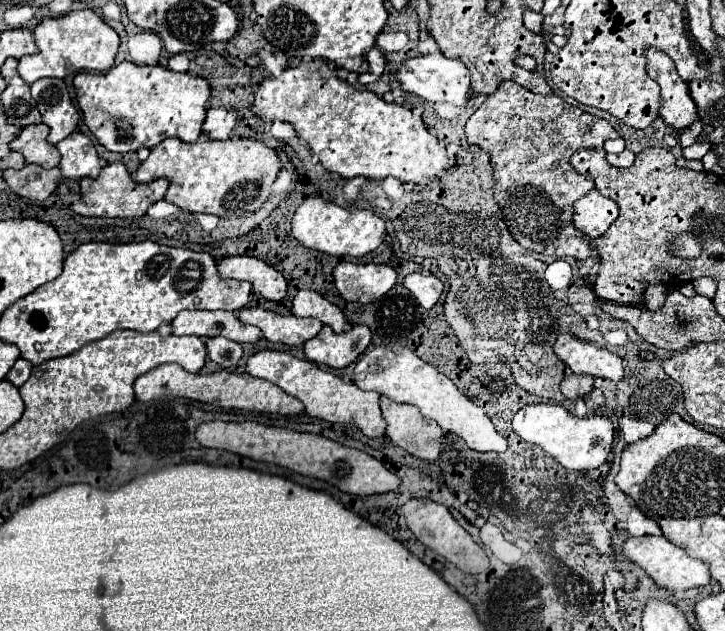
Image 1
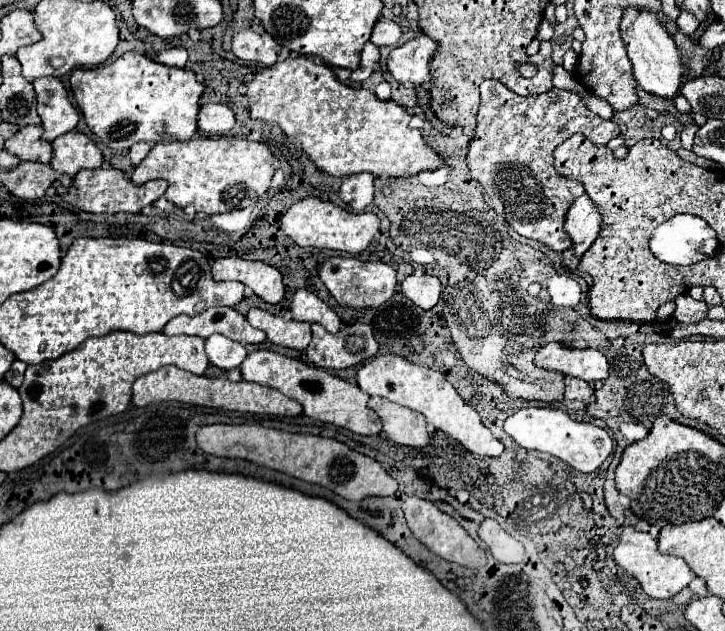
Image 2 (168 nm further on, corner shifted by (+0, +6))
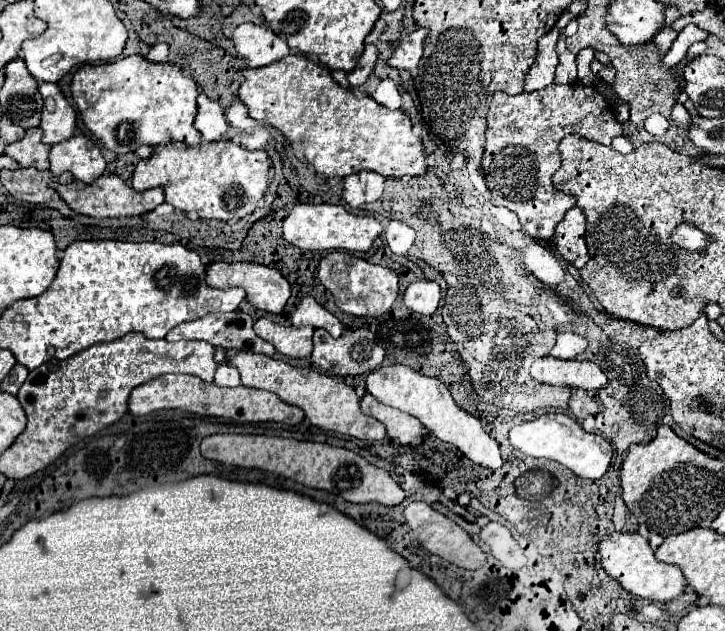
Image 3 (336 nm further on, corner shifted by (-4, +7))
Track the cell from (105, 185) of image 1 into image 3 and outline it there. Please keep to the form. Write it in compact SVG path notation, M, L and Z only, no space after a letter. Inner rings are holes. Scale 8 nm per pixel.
M103 173L93 183L71 181L67 185L53 183L53 187L61 195L61 199L73 211L83 213L83 215L89 215L89 217L97 217L97 219L103 219L103 217L133 217L133 215L141 215L141 213L147 213L147 211L155 209L159 203L165 201L165 191L161 187L153 187L153 189L147 189L147 191L135 191L133 187L129 187L115 173Z

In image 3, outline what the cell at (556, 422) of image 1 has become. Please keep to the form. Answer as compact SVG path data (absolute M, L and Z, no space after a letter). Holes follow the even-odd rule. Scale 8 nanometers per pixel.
M545 413L533 421L519 423L509 431L509 441L515 449L523 451L525 455L553 459L553 461L565 465L575 475L585 477L585 479L603 477L611 463L611 457L613 457L611 443L605 437L601 437L597 433L587 433L573 417L569 417L565 413Z

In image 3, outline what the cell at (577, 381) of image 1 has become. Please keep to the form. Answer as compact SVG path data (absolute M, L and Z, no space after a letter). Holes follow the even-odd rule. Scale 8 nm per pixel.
M571 389L571 399L569 399L569 409L577 419L583 419L585 415L597 415L601 409L601 401L597 395L583 391L583 389Z

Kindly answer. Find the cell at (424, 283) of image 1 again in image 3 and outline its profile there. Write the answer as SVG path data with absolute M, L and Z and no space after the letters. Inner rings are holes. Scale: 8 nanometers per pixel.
M419 279L415 283L411 283L405 293L403 293L403 303L411 309L411 311L417 311L417 313L423 313L423 315L433 315L437 305L439 305L439 299L441 299L441 289L435 281L429 281L429 279Z

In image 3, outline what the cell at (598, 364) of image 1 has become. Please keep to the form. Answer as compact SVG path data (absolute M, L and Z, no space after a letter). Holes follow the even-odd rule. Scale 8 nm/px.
M539 357L531 365L531 377L547 385L579 387L585 391L599 391L607 385L607 375L593 361Z

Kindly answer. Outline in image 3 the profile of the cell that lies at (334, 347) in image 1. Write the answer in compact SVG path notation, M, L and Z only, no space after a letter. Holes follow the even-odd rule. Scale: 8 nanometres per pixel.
M317 329L313 335L313 343L315 343L315 349L311 353L313 365L317 365L319 369L331 375L345 377L345 375L369 373L381 365L383 355L385 355L383 347L375 341L375 335L369 329L349 329L339 339L333 339L329 333L325 333L325 329Z

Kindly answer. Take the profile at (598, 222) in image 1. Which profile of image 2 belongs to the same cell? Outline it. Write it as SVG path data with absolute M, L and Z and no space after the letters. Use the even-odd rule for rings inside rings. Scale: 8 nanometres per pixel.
M587 194L579 196L571 204L565 218L565 232L573 242L571 248L577 258L581 258L595 242L599 228L601 228L601 216L597 214L597 208L593 206L593 202L589 202Z

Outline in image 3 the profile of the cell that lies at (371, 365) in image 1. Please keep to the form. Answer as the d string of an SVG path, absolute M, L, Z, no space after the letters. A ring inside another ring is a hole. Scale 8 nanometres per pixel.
M387 365L387 367L375 369L367 375L367 393L371 393L375 399L379 399L385 405L397 407L397 409L417 417L435 437L457 447L473 463L489 467L489 469L499 469L503 465L499 447L489 437L489 433L483 429L481 421L477 417L473 417L471 413L463 411L451 397L447 385L441 383L439 379L425 377L405 365Z

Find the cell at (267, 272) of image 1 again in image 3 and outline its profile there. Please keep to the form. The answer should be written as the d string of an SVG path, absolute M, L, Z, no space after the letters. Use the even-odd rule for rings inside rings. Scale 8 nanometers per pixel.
M213 263L207 267L207 277L205 281L209 281L207 285L211 287L221 287L227 289L231 285L239 285L247 291L247 299L251 305L255 305L257 309L269 311L269 313L281 313L291 291L289 291L289 283L287 279L281 275L281 271L267 267L267 265L259 265L259 263Z

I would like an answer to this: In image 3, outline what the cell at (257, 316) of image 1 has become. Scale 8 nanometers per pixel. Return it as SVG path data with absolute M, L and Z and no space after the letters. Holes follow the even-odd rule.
M257 319L255 333L261 339L273 343L279 353L289 357L307 357L313 351L313 327L285 327L269 319Z

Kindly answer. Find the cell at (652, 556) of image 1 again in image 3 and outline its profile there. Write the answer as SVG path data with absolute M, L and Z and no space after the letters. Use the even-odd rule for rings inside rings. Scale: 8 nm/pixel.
M617 533L615 537L609 537L599 545L599 553L601 553L601 563L605 565L607 573L613 579L617 579L627 591L643 599L649 599L655 603L667 603L679 597L687 587L681 567L657 561L649 541L639 533Z

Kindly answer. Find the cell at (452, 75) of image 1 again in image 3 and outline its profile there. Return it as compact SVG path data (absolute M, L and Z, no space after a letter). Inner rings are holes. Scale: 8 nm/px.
M419 27L417 31L409 33L407 41L399 43L399 47L393 51L393 55L389 57L389 67L395 69L405 69L405 71L413 71L419 65L419 59L423 55L423 41L427 37L427 31L423 27Z

